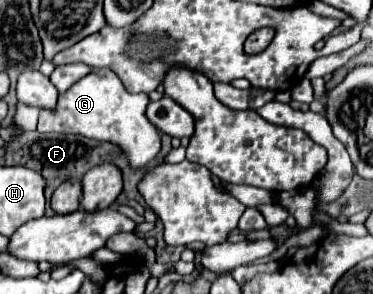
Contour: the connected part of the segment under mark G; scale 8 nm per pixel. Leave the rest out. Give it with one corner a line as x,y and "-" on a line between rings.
109,68
91,70
87,76
77,80
77,84
59,94
57,106
53,110
47,108
39,110
37,132
63,132
63,134
79,132
95,140
109,140
121,146
131,166
143,168
159,154
161,148
159,134
145,116
147,104
149,96
127,92
121,78
113,70

